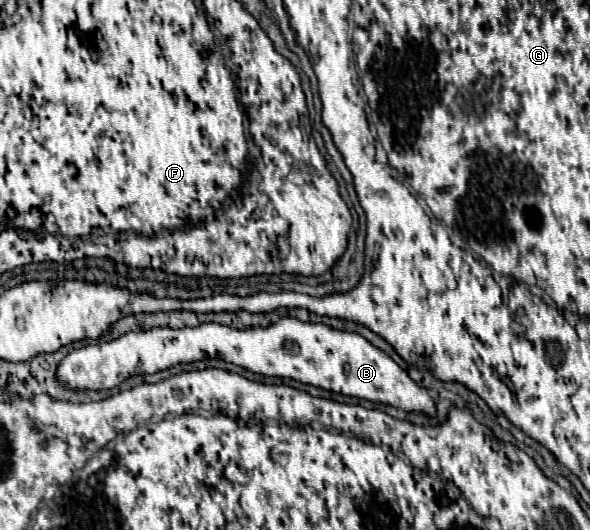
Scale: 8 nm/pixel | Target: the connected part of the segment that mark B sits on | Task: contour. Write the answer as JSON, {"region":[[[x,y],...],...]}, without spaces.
{"region":[[[283,317],[265,329],[251,327],[243,331],[219,323],[203,323],[193,329],[155,327],[149,331],[131,331],[115,341],[73,349],[61,359],[55,377],[65,385],[65,389],[101,391],[117,387],[135,373],[157,373],[177,363],[191,363],[207,357],[219,357],[267,377],[291,377],[327,391],[393,405],[427,417],[437,413],[429,391],[417,385],[385,351],[377,349],[357,333],[339,331],[321,323],[303,323],[295,317]]]}

